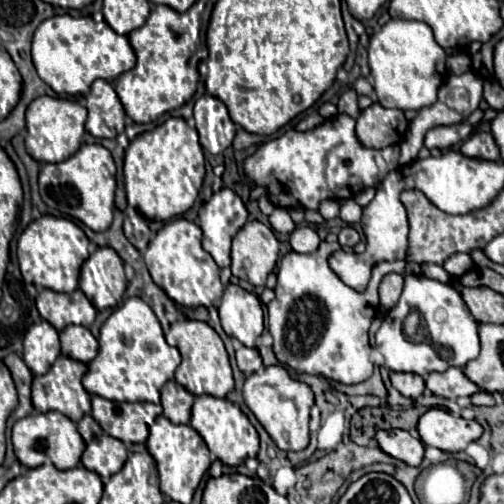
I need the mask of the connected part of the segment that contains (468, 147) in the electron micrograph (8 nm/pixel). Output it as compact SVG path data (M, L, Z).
M475 133L467 141L461 143L459 149L463 155L471 159L481 159L481 161L499 161L499 147L495 145L491 133Z

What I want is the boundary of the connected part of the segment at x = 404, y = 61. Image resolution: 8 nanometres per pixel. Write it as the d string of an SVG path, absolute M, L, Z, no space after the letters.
M387 21L369 43L369 67L379 103L387 109L423 109L437 101L437 89L447 75L445 51L437 45L429 25L421 21Z

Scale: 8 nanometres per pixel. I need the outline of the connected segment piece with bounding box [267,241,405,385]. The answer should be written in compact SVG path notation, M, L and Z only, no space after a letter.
M321 241L315 253L299 255L299 253L289 253L283 257L277 273L277 287L275 287L275 299L267 305L267 321L269 321L269 333L273 337L273 353L277 361L283 367L291 367L295 373L309 373L309 375L321 375L333 381L339 381L343 385L355 385L363 383L373 375L373 363L371 363L371 345L369 345L369 325L375 315L375 307L379 301L377 287L381 279L387 273L403 273L405 261L379 261L373 267L373 275L369 279L369 285L363 293L353 291L341 279L331 271L327 257L333 251L342 247L338 242L327 243Z

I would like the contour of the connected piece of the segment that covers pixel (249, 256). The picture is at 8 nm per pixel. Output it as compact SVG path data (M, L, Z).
M249 221L235 235L231 257L231 271L237 279L245 279L255 287L265 285L267 275L275 269L279 257L279 241L271 227Z

